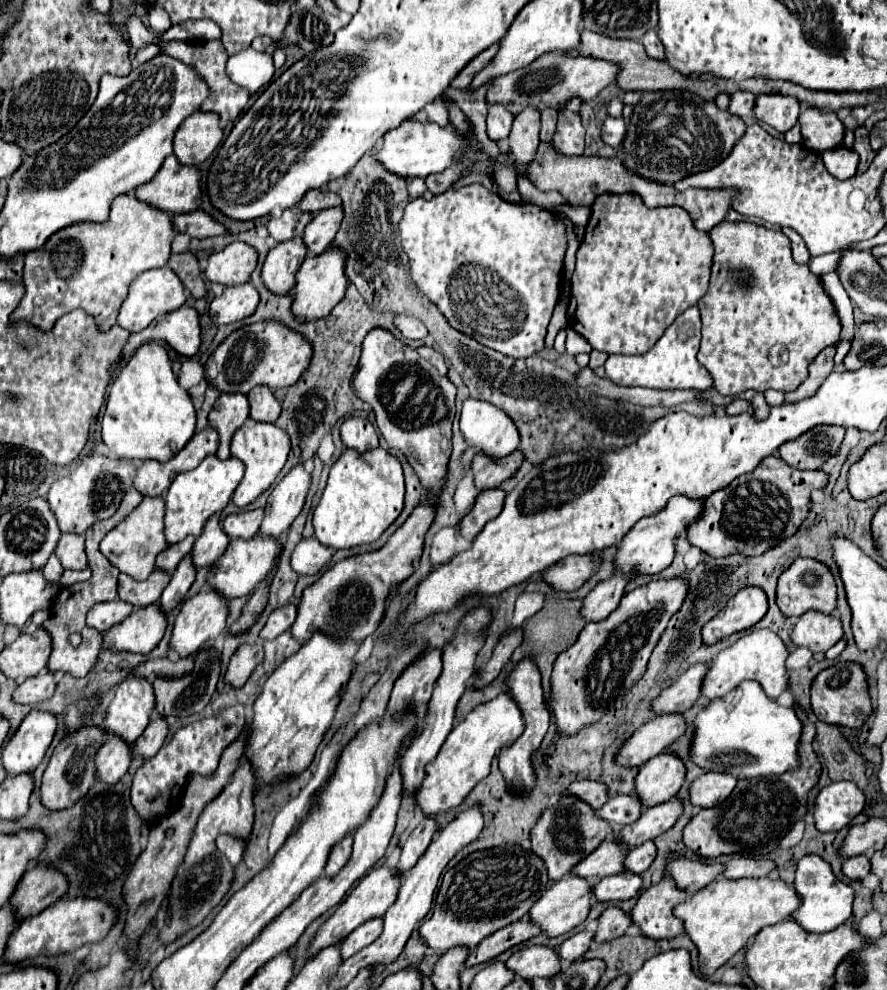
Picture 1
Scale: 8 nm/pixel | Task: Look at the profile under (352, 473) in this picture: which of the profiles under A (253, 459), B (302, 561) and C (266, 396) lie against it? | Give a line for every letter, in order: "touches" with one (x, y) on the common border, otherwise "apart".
A: apart
B: touches (323, 544)
C: apart

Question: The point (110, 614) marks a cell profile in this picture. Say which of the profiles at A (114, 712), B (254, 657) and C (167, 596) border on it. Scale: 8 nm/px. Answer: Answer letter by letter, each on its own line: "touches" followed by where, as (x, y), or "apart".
A: apart
B: apart
C: apart

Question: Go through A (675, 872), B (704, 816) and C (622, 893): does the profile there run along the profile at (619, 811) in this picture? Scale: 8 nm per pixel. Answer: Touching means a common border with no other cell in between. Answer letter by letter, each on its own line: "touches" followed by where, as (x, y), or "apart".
A: apart
B: apart
C: apart

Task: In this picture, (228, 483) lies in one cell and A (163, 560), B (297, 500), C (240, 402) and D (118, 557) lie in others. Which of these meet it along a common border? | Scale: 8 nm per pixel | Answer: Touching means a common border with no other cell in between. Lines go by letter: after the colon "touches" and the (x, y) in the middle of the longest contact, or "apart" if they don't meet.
A: touches (182, 540)
B: apart
C: touches (221, 458)
D: touches (163, 522)

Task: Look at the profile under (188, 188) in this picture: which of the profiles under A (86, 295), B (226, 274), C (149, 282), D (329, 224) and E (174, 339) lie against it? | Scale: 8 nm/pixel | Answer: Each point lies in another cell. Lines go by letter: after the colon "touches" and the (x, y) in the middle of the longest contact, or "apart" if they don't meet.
A: touches (150, 205)
B: apart
C: apart
D: apart
E: apart

